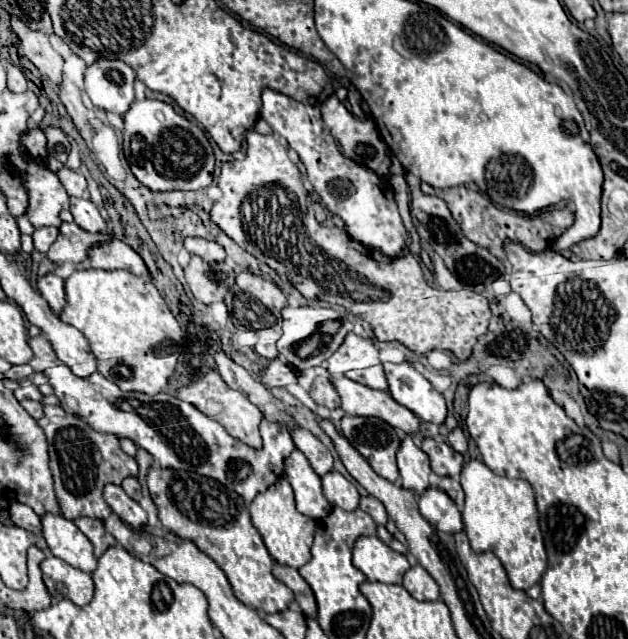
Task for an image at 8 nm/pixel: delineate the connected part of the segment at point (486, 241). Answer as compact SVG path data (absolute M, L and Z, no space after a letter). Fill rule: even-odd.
M421 183L423 193L427 195L437 195L441 197L447 205L449 211L453 215L453 219L461 225L461 231L465 233L465 237L469 237L469 241L481 245L481 247L493 247L493 245L503 245L505 239L517 241L523 247L527 247L529 251L545 251L547 245L551 245L559 235L563 235L565 229L569 229L573 225L573 213L569 209L551 209L551 211L543 211L539 215L519 215L519 213L511 213L505 209L495 207L487 195L471 191L467 187L449 187L449 189L435 189L427 183Z

